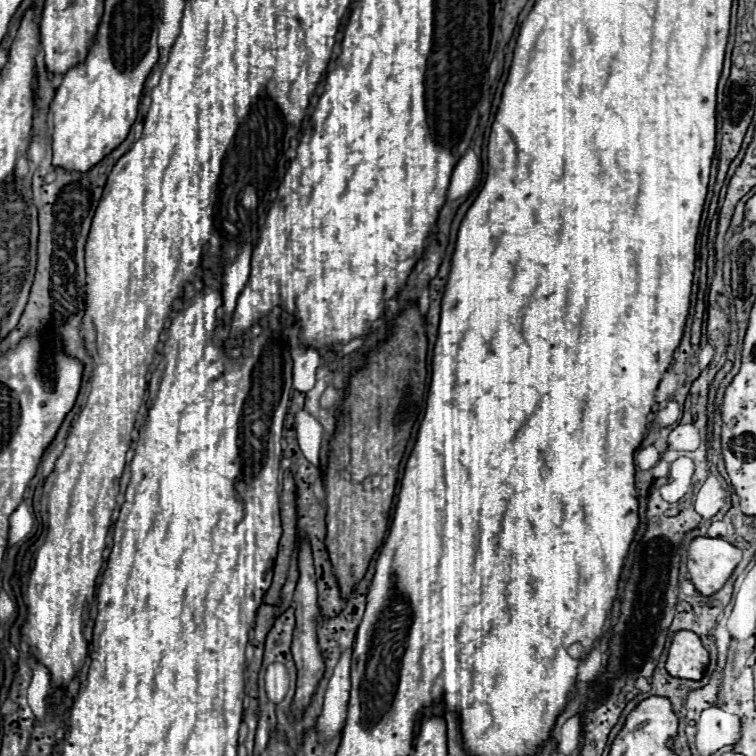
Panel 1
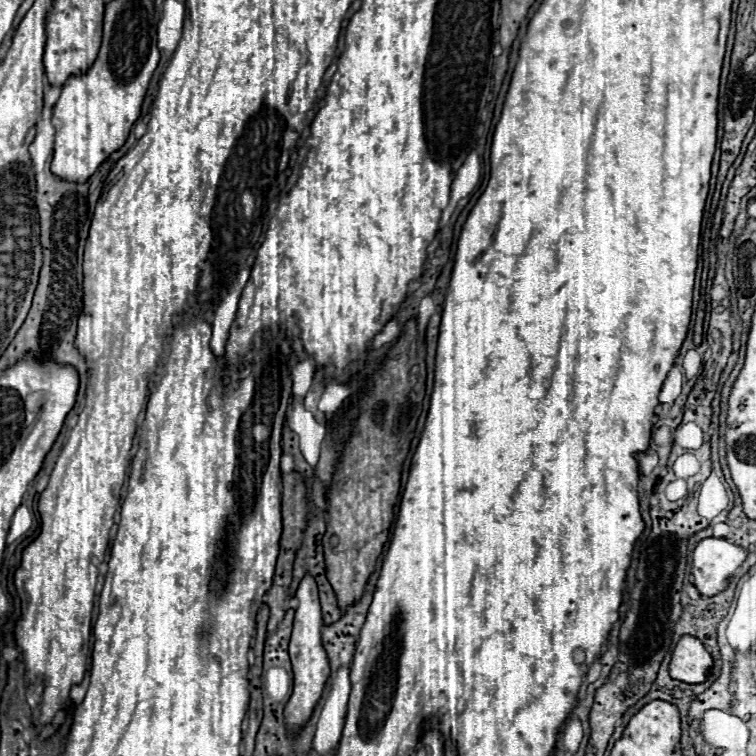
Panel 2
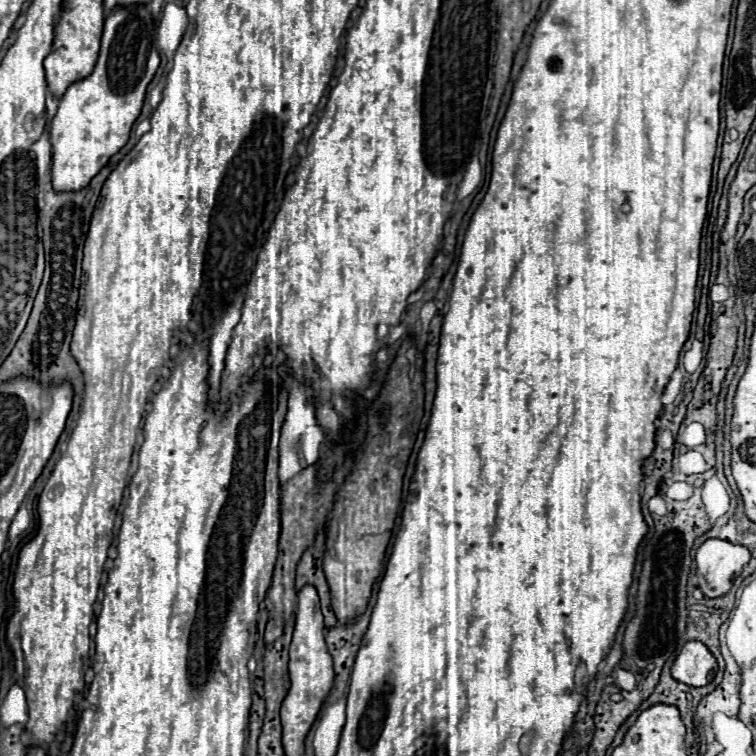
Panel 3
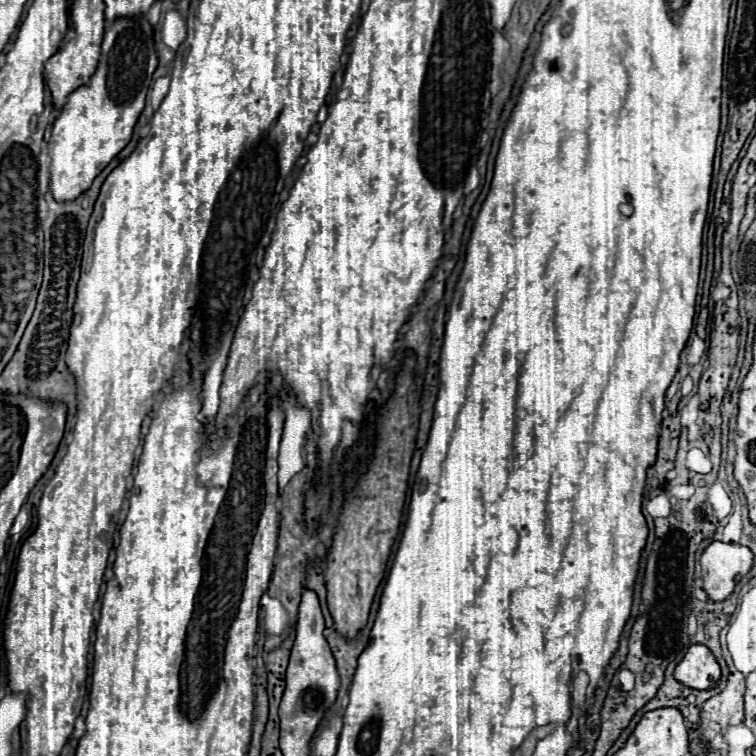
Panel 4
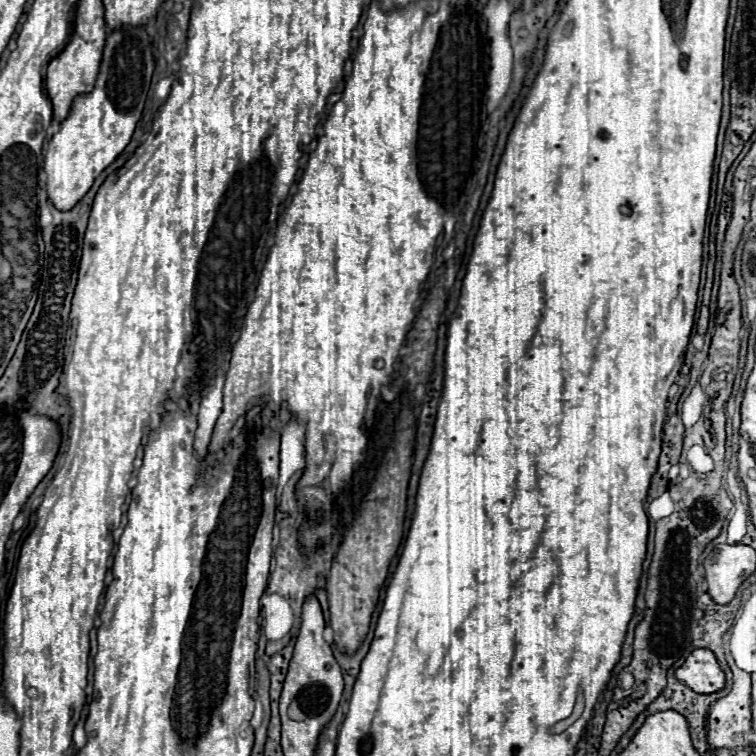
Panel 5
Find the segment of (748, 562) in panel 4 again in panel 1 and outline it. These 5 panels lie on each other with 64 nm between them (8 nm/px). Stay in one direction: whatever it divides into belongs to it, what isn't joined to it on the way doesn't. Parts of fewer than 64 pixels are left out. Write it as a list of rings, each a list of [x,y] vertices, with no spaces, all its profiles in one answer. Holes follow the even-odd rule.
[[[694,538],[688,548],[688,574],[704,596],[718,592],[742,560],[742,550],[722,538]]]

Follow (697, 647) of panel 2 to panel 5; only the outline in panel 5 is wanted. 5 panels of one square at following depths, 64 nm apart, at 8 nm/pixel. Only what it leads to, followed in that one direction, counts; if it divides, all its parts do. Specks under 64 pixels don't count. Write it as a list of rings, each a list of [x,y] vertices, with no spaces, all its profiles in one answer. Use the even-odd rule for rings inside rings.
[[[706,648],[694,650],[676,670],[676,676],[698,694],[712,694],[726,686],[726,676],[722,668],[718,666],[714,654]]]

